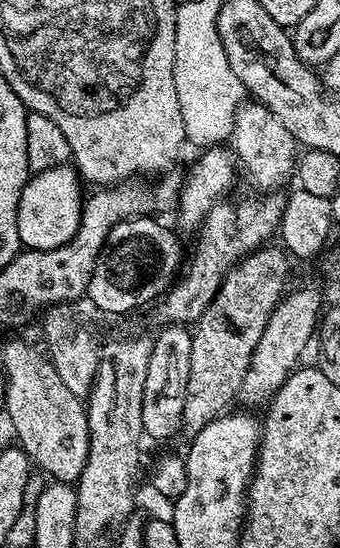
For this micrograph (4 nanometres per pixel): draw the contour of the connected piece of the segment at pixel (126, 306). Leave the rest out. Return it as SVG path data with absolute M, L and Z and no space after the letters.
M141 216L119 222L112 229L102 252L98 256L94 272L90 276L87 301L92 301L98 309L105 310L108 314L128 314L131 310L146 305L147 302L153 301L152 303L155 303L173 285L174 279L181 269L179 238L181 235L175 229L173 229L174 231L167 230L160 222L163 221L152 216Z

